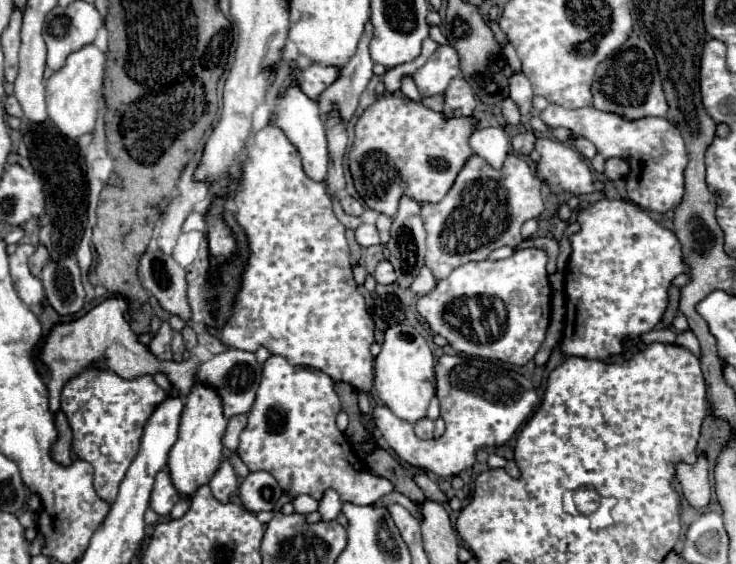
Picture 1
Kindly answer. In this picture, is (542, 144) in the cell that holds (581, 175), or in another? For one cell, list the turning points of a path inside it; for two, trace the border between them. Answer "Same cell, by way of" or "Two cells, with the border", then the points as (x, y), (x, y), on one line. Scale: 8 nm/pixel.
Same cell, by way of (569, 161)

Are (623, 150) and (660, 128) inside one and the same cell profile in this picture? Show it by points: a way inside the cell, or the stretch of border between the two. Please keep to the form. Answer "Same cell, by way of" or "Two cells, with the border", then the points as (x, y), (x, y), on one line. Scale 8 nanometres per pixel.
Same cell, by way of (646, 130)

